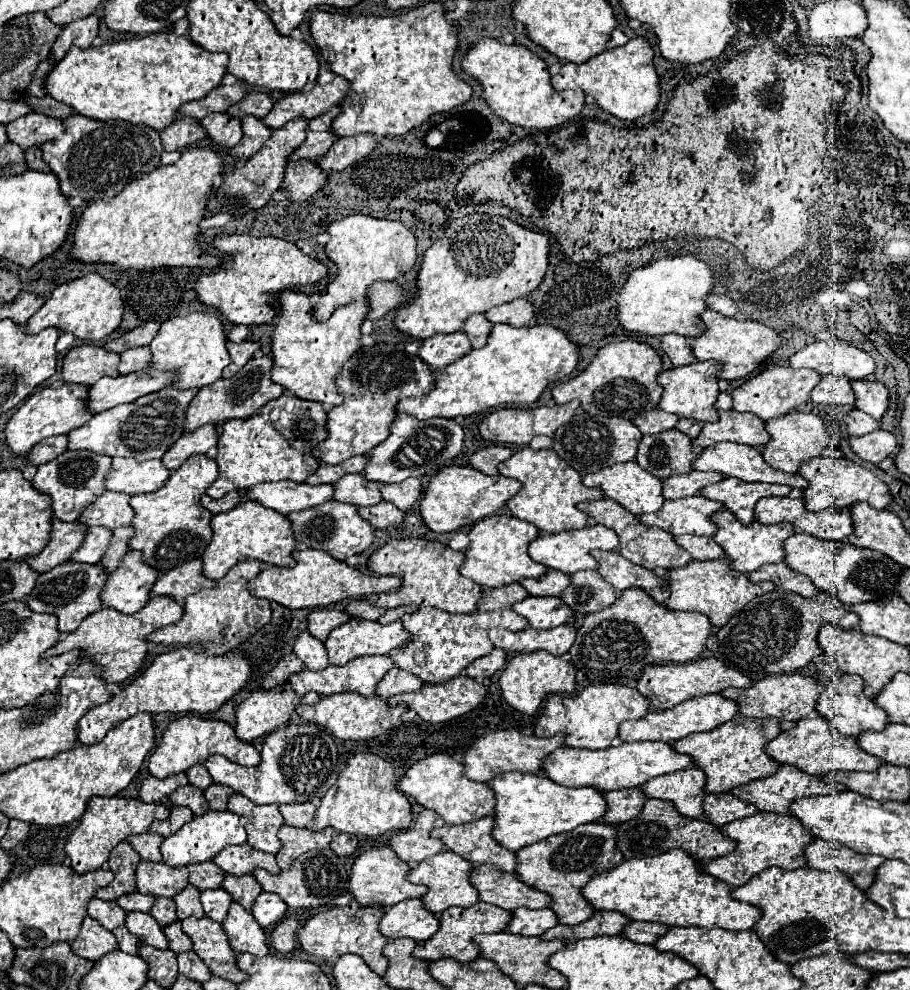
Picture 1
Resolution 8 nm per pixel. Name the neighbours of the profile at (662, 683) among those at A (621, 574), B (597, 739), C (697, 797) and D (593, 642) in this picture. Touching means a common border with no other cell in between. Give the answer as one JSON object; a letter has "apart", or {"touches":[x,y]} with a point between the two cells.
{"A":"apart","B":{"touches":[644,695]},"C":"apart","D":{"touches":[667,662]}}

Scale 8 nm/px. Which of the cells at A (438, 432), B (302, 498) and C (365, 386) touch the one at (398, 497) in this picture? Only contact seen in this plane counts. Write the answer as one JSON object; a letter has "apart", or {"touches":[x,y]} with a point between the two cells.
{"A":{"touches":[403,480]},"B":"apart","C":"apart"}

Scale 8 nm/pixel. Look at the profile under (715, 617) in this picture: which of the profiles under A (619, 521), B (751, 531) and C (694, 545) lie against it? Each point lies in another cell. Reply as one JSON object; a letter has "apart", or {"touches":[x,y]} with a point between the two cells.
{"A":{"touches":[681,567]},"B":{"touches":[733,567]},"C":{"touches":[708,560]}}

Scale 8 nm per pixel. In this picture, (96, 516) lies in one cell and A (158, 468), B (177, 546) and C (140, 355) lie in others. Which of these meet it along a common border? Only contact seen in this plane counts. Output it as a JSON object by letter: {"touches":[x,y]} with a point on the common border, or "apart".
{"A":{"touches":[119,491]},"B":{"touches":[132,510]},"C":"apart"}

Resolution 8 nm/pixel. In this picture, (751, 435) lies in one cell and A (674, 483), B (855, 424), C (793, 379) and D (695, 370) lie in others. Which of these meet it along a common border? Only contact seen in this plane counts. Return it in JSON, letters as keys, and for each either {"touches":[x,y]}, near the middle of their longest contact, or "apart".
{"A":"apart","B":"apart","C":{"touches":[751,413]},"D":{"touches":[714,421]}}

